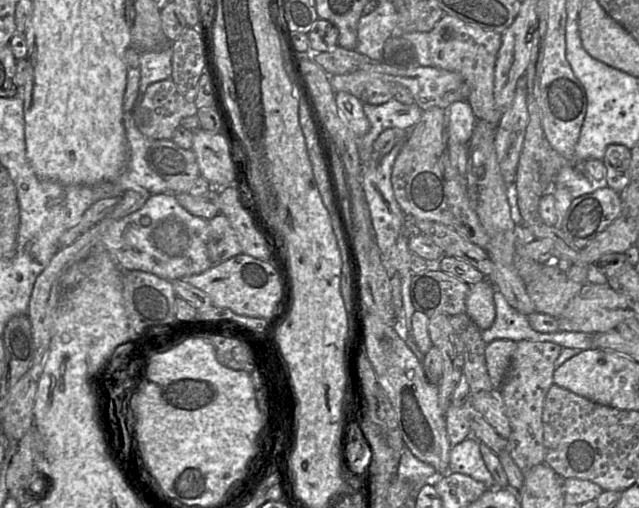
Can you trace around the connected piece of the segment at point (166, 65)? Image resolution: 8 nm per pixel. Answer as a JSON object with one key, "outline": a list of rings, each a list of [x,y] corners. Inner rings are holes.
{"outline":[[[172,43],[171,47],[162,51],[139,52],[139,94],[137,100],[141,100],[144,86],[149,84],[171,79],[172,75]]]}

